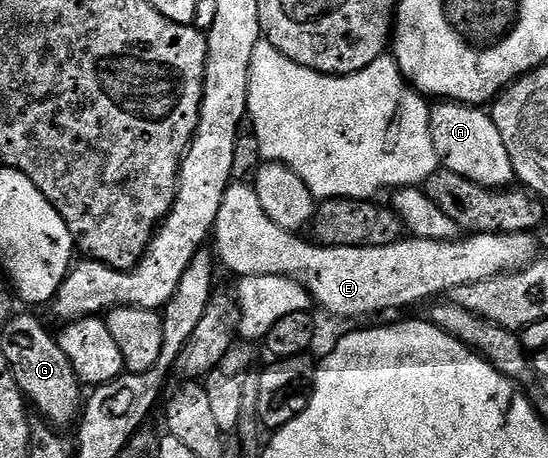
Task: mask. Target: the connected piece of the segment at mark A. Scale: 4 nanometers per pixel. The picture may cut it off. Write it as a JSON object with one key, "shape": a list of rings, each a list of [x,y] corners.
{"shape":[[[442,100],[431,109],[430,127],[439,163],[481,186],[506,188],[515,181],[512,156],[504,148],[504,136],[485,109]]]}

